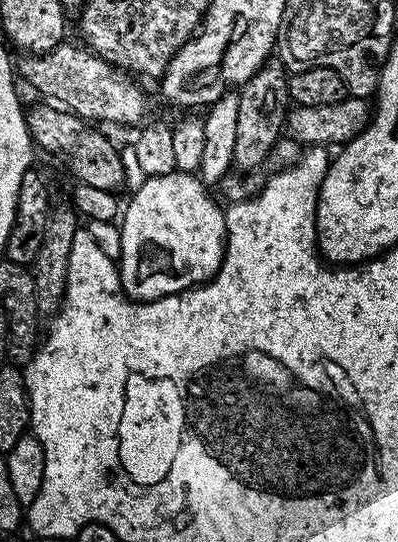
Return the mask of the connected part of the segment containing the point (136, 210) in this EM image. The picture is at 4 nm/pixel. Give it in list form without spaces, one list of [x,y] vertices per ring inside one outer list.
[[[178,169],[170,171],[168,175],[152,175],[147,177],[140,188],[130,192],[131,200],[127,203],[127,208],[123,211],[123,223],[119,227],[121,237],[121,255],[118,259],[119,280],[123,283],[123,294],[128,299],[134,299],[141,303],[149,303],[152,299],[160,299],[166,295],[177,295],[181,291],[190,291],[192,287],[208,283],[219,271],[219,266],[223,264],[223,253],[227,250],[227,216],[224,208],[218,207],[211,200],[205,186],[198,174],[180,171]]]

